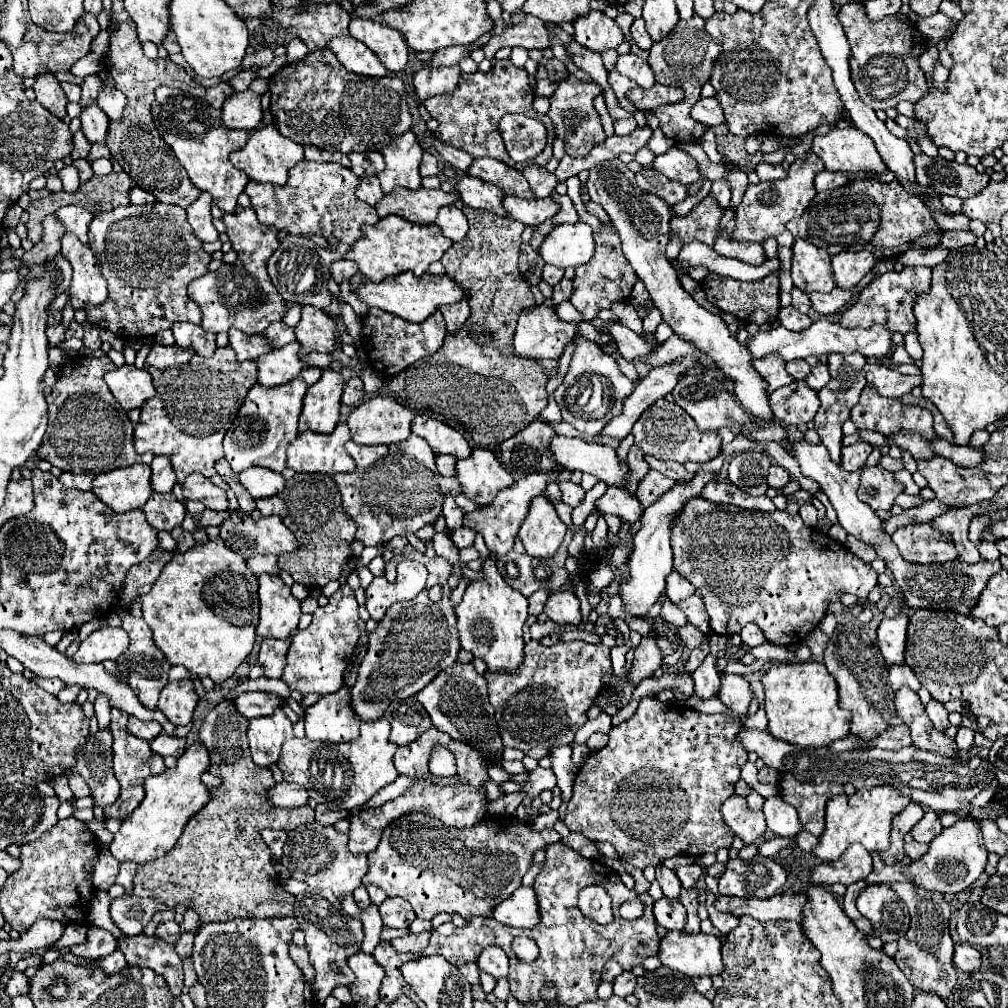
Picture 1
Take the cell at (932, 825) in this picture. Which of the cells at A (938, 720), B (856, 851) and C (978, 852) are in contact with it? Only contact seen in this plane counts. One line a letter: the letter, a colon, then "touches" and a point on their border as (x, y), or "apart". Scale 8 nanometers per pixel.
A: apart
B: apart
C: touches (935, 836)

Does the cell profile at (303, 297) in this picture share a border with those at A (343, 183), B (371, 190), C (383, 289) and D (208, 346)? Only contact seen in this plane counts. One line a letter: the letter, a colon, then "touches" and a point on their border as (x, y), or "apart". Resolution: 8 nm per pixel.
A: touches (298, 235)
B: apart
C: apart
D: apart

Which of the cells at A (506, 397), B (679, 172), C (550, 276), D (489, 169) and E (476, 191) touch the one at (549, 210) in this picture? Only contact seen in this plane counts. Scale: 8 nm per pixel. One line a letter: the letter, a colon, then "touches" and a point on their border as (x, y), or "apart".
A: touches (518, 220)
B: apart
C: apart
D: touches (520, 197)
E: touches (503, 206)

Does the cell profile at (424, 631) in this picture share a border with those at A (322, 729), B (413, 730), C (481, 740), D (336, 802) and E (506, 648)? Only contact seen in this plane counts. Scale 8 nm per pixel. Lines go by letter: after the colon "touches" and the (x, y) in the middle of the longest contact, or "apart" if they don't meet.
A: touches (352, 707)
B: touches (394, 701)
C: touches (434, 677)
D: touches (373, 721)
E: touches (457, 627)

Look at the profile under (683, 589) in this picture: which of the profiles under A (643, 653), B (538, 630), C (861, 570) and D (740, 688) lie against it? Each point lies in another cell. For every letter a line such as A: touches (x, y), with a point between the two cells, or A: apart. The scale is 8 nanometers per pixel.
A: apart
B: apart
C: touches (686, 578)
D: apart

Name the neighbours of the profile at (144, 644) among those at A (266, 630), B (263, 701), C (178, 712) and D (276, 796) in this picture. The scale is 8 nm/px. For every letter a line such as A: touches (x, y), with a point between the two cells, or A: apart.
A: apart
B: apart
C: touches (159, 694)
D: apart

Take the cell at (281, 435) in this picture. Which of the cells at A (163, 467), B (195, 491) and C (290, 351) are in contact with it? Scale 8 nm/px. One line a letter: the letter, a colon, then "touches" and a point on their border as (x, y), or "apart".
A: apart
B: apart
C: touches (277, 385)

